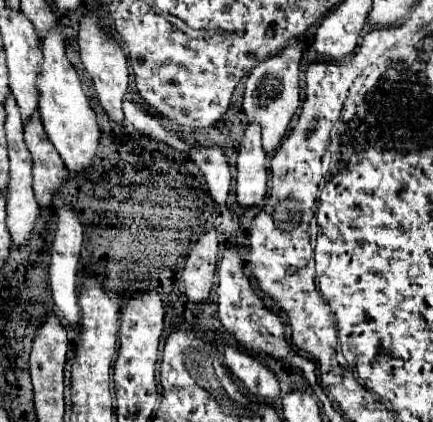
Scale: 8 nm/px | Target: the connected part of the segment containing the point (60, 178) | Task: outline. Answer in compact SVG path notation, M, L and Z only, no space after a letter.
M38 111L24 125L24 143L32 155L36 201L42 209L50 209L48 203L52 203L56 189L66 183L68 173L58 151L54 149L54 145L50 145L46 137Z

